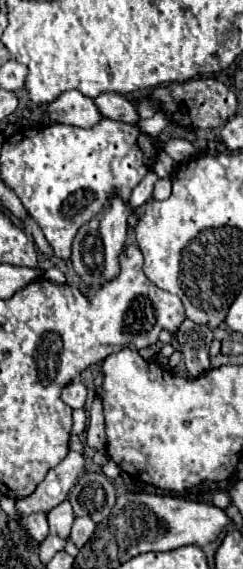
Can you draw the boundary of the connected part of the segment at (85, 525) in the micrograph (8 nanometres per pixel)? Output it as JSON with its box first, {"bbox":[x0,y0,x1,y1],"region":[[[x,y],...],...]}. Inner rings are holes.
{"bbox":[70,517,96,547],"region":[[[76,517],[70,539],[76,543],[76,547],[82,547],[92,537],[94,529],[96,529],[96,523],[90,517]]]}

